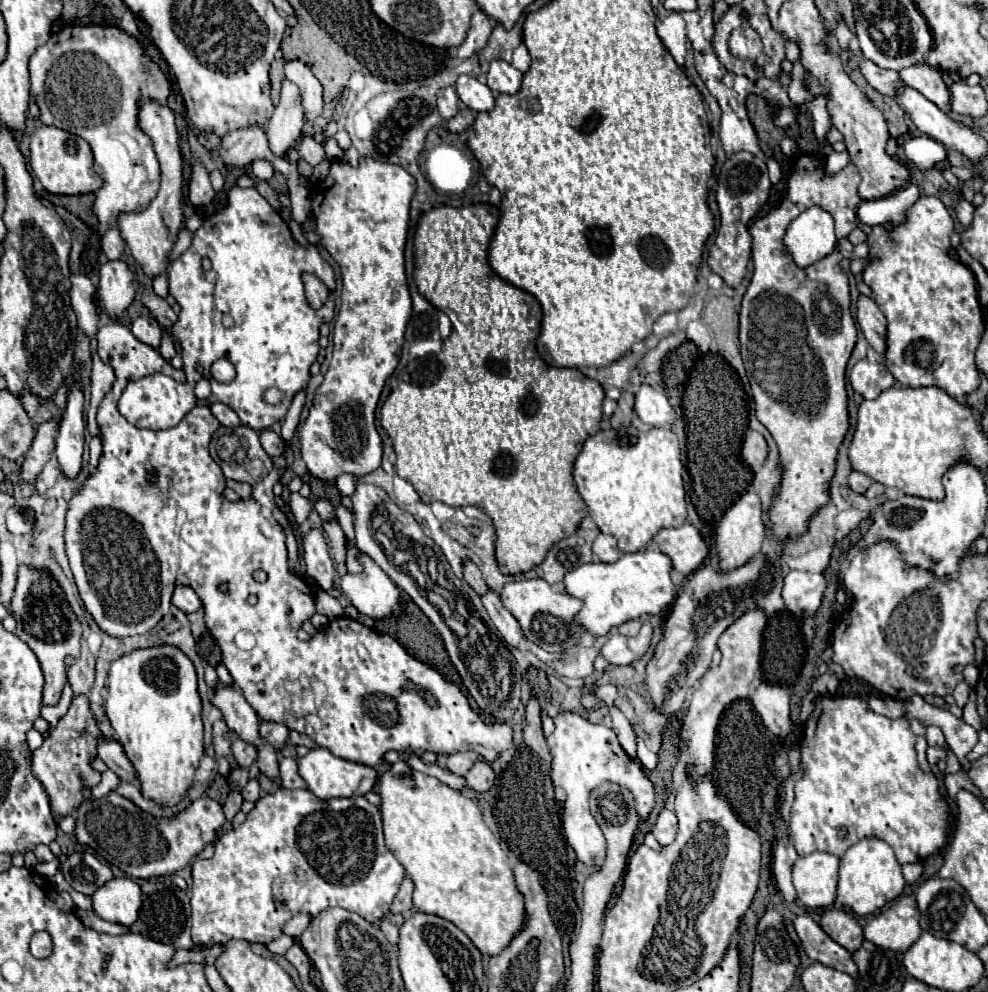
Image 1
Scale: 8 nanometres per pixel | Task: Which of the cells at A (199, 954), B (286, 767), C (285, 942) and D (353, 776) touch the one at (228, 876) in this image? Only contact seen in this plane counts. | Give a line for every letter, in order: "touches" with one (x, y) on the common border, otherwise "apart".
A: touches (210, 945)
B: touches (291, 788)
C: touches (274, 939)
D: touches (332, 797)

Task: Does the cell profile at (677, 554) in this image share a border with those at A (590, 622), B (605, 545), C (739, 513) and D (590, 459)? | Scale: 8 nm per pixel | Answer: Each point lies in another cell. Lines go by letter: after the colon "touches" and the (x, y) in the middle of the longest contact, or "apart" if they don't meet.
A: touches (666, 554)
B: apart
C: touches (710, 546)
D: touches (665, 528)

